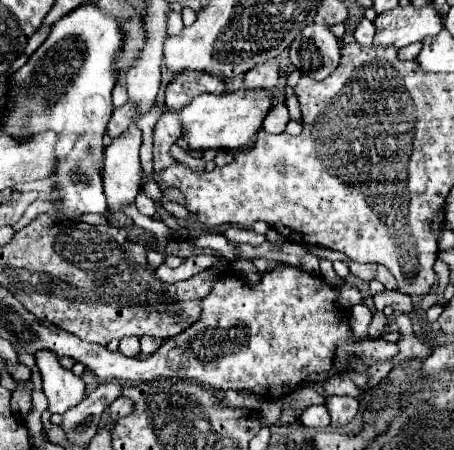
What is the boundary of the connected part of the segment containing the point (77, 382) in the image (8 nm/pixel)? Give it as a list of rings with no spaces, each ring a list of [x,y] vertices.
[[[48,350],[36,354],[36,366],[42,374],[42,388],[48,398],[48,410],[68,410],[84,398],[86,384],[58,364],[58,356]]]

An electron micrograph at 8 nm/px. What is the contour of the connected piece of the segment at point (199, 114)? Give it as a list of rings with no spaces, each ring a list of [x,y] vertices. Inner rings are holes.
[[[238,90],[234,94],[200,94],[190,104],[186,104],[180,114],[182,136],[190,150],[236,150],[246,146],[256,132],[262,128],[262,120],[270,110],[272,94],[266,90]]]

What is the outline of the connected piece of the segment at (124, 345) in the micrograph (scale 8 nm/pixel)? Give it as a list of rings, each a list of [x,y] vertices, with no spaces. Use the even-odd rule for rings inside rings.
[[[128,336],[120,340],[120,352],[124,356],[136,356],[140,354],[140,336]]]

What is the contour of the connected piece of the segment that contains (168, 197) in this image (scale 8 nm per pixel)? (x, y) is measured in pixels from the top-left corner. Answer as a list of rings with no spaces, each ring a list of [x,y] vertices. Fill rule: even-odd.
[[[172,186],[172,188],[164,188],[162,190],[162,198],[166,200],[166,202],[178,202],[178,204],[186,204],[186,198],[184,198],[184,194],[180,192],[180,190],[176,190],[176,186]]]

